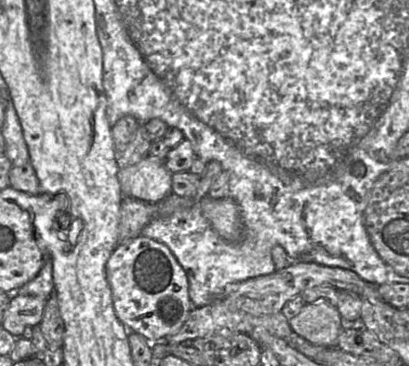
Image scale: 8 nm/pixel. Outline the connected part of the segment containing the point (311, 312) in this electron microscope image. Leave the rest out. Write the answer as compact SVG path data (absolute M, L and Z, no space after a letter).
M326 303L305 304L300 312L288 319L293 332L311 344L337 348L343 320L336 307Z

